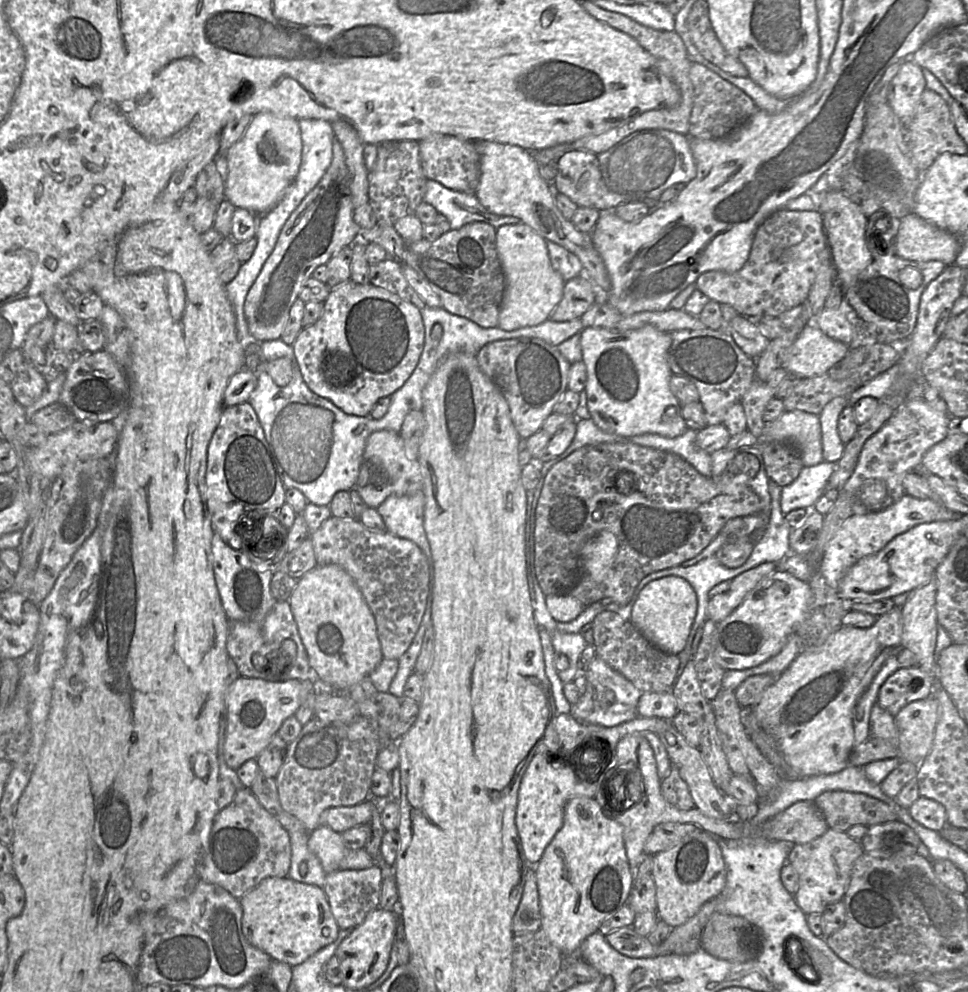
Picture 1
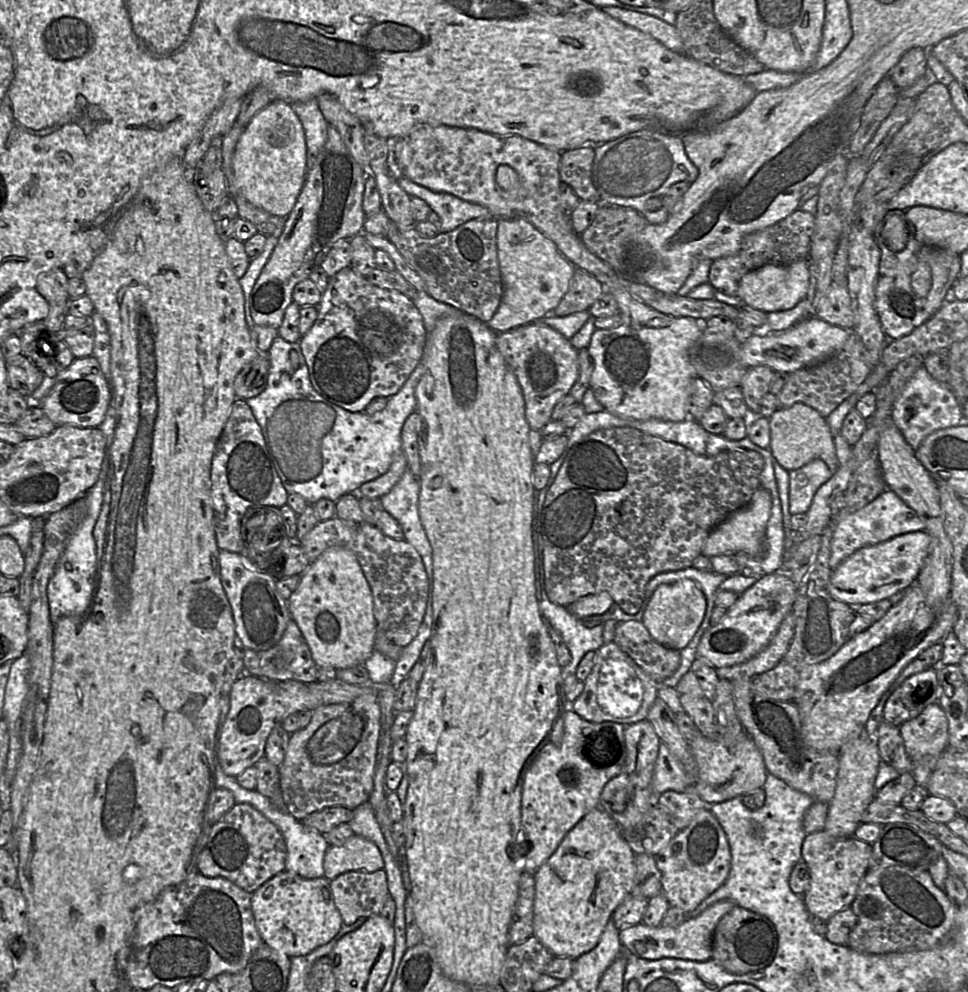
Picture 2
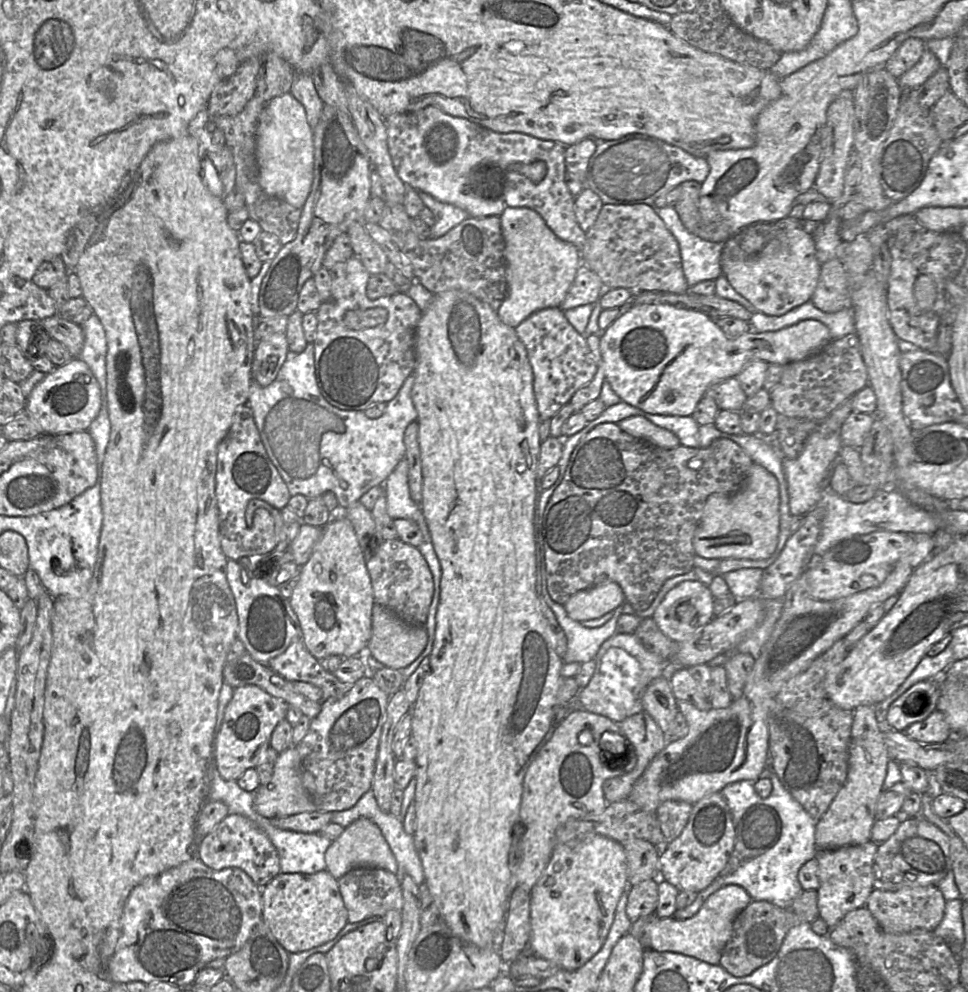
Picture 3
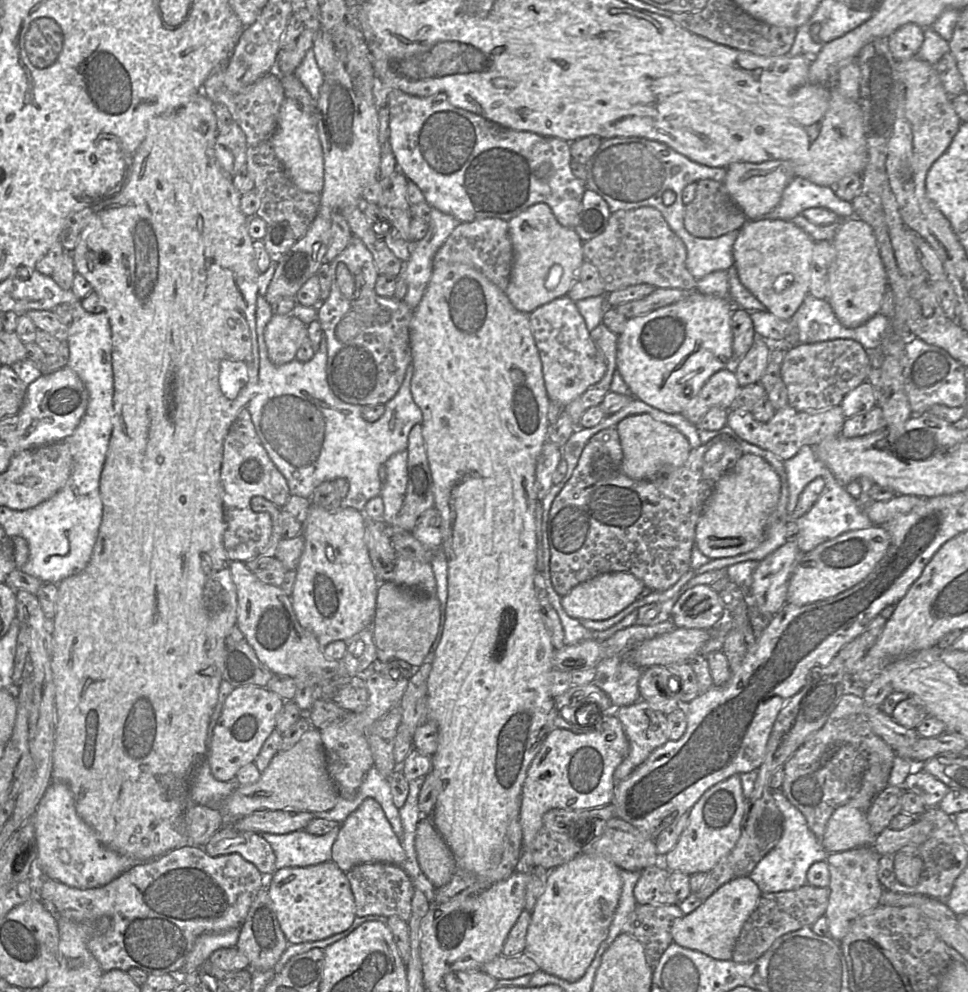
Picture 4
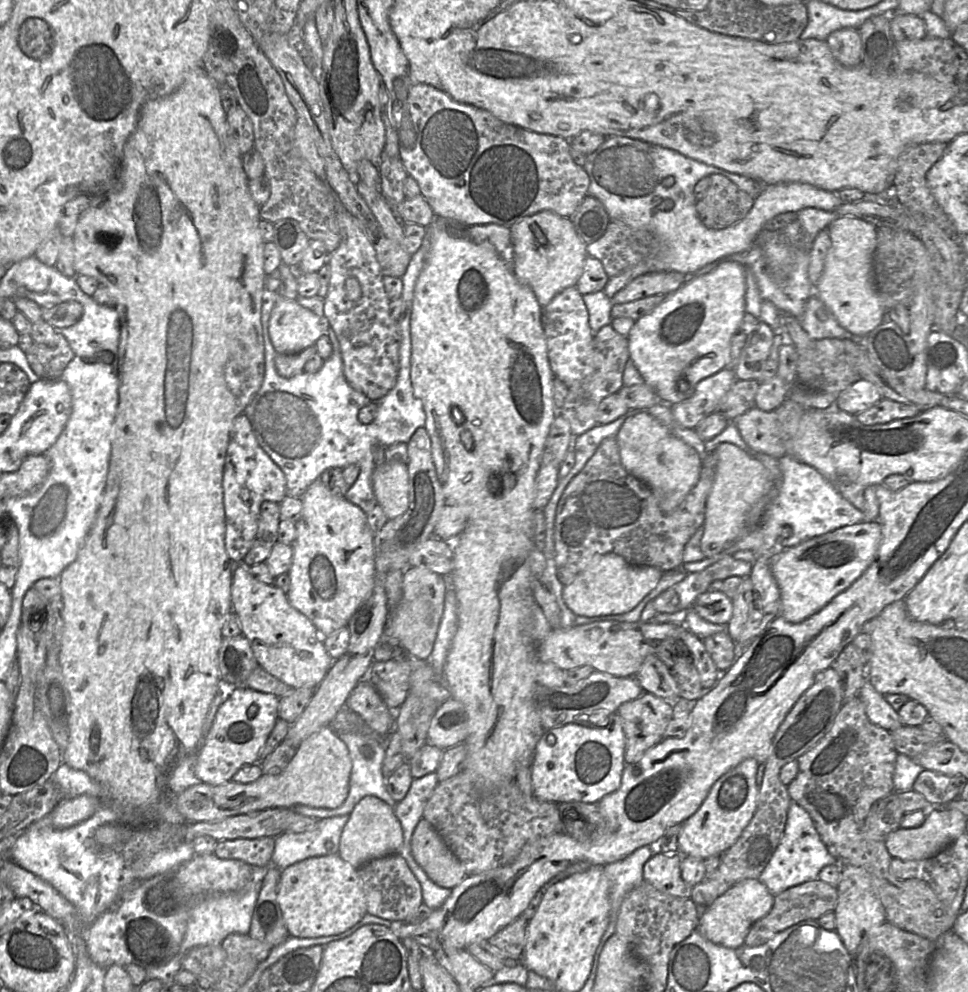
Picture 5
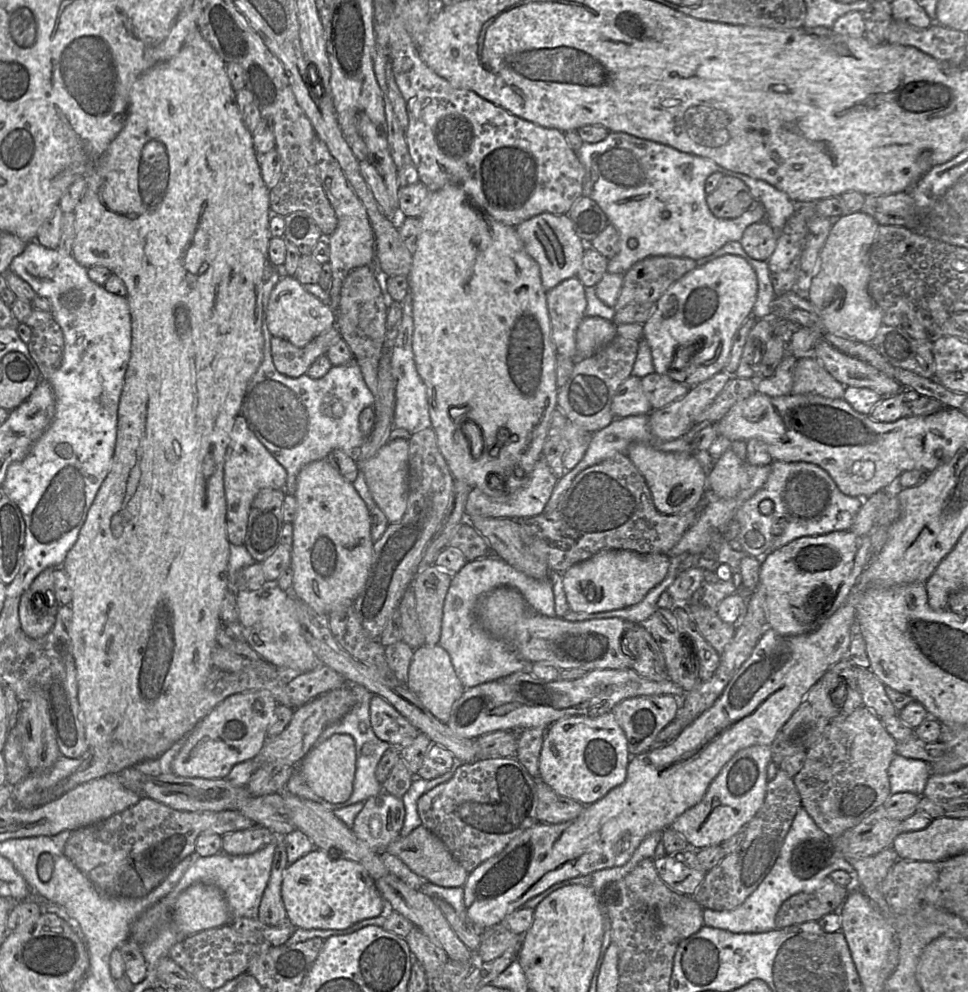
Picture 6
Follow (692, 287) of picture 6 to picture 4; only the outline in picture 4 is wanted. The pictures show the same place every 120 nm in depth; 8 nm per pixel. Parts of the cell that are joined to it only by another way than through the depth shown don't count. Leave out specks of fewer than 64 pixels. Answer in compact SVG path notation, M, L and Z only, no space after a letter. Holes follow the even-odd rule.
M693 291L684 300L628 319L623 332L618 335L616 370L631 395L663 412L681 414L715 373L732 366L736 361L731 329L733 311L734 304L729 298ZM685 387L691 388L690 395L684 394Z

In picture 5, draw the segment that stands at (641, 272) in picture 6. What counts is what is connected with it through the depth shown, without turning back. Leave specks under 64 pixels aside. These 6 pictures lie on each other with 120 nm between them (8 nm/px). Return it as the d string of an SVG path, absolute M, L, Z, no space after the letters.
M655 271L637 276L612 298L612 304L632 302L656 294L669 295L678 290L692 275L678 271Z

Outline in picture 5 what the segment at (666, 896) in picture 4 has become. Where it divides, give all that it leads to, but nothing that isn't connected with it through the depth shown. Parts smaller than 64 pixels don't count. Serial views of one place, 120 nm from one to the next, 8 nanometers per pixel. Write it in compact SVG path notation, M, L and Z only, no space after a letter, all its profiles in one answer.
M655 852L644 864L643 881L671 896L690 898L692 887L681 877L682 858L679 853L664 855Z

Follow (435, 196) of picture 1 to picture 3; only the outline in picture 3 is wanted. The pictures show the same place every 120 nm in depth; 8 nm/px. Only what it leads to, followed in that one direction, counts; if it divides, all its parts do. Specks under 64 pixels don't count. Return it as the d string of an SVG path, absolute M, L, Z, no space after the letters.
M418 191L418 193L424 205L432 211L435 217L435 224L430 228L429 238L431 239L443 236L463 220L471 217L457 206L441 202L425 192Z

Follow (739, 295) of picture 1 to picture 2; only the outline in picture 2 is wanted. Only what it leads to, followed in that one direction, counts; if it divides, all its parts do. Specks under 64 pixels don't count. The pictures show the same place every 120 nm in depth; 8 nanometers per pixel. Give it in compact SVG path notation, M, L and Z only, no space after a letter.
M796 209L786 218L746 235L736 254L713 261L708 283L716 290L738 297L739 281L747 272L766 264L790 265L799 260L808 260L814 225L815 215Z

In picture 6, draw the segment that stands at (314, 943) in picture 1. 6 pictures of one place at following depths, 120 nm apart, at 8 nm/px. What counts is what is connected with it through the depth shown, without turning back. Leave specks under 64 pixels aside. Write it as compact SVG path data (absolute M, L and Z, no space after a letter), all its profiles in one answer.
M313 849L287 866L281 894L288 920L300 929L343 930L362 920L386 914L388 906L367 870L359 863L333 858Z

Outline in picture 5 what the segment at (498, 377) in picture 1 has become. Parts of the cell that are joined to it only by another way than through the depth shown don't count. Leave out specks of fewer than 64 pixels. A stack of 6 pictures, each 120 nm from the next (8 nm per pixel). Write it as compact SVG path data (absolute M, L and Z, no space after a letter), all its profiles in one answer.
M570 286L558 293L542 308L541 321L546 337L548 359L555 378L569 388L595 372L595 340L589 326L588 311L582 294L576 286Z

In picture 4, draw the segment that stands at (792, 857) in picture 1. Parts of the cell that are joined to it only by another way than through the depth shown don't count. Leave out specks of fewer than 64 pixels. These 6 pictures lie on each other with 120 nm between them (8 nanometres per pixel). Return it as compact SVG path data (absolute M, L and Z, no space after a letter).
M870 846L828 854L826 863L830 873L830 882L828 904L824 916L828 921L828 935L838 943L845 936L854 919L880 905L884 888L877 876L879 858L880 855Z

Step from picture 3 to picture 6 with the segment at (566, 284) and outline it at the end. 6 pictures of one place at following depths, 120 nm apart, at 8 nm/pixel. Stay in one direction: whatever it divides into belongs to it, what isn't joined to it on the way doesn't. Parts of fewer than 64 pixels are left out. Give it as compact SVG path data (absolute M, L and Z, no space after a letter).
M544 212L520 223L515 229L527 253L539 264L545 291L578 274L588 244L578 236L568 214Z

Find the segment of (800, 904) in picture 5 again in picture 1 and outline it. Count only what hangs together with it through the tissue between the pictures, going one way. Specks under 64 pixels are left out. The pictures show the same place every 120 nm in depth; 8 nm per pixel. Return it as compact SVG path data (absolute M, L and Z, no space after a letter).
M715 913L705 925L700 943L715 958L743 963L761 954L764 936L757 926L740 916Z

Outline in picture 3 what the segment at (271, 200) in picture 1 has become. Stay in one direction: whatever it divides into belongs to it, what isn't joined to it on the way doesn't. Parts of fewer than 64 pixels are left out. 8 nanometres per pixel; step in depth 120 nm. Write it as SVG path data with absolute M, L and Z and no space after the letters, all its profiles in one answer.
M290 92L273 98L265 105L256 129L255 157L259 170L259 185L266 194L282 199L293 207L303 207L313 182L313 139L314 131L307 121L305 108Z

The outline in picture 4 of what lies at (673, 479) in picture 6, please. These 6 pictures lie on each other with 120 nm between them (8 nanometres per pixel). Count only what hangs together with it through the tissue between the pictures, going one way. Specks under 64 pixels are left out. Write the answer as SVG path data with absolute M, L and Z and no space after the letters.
M647 413L624 418L616 429L623 452L623 470L632 479L657 478L662 473L681 467L692 449L687 438L678 429L655 420Z

